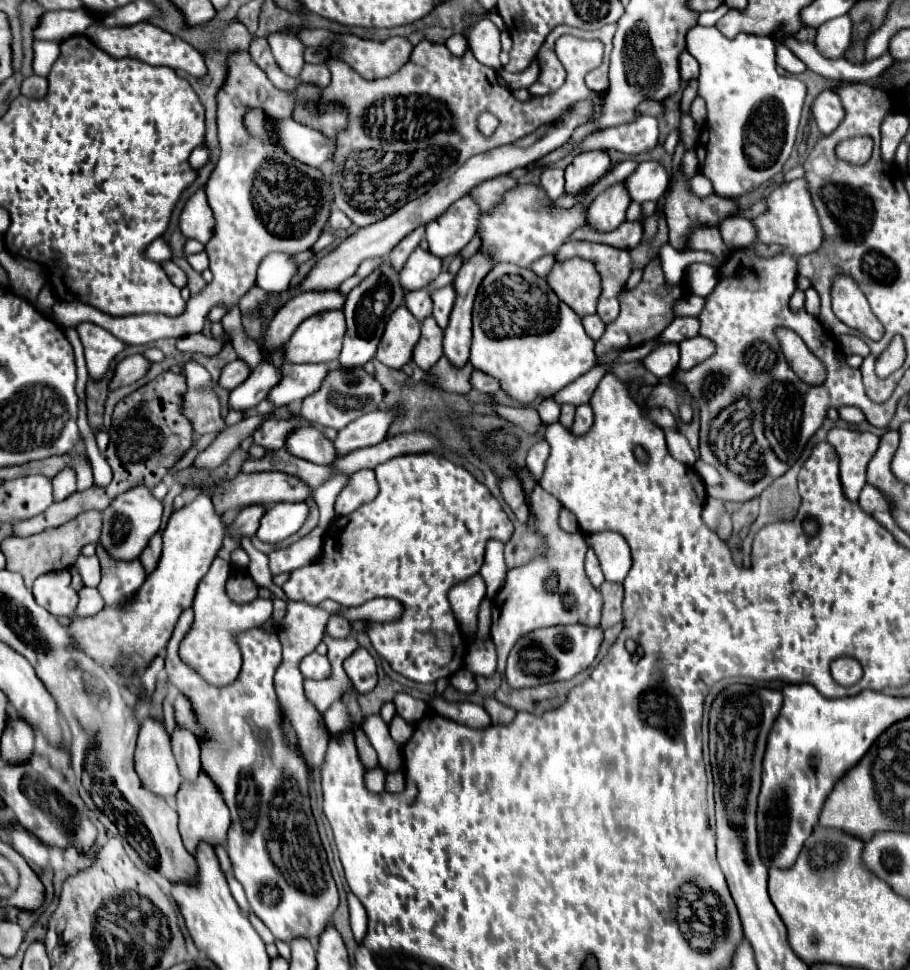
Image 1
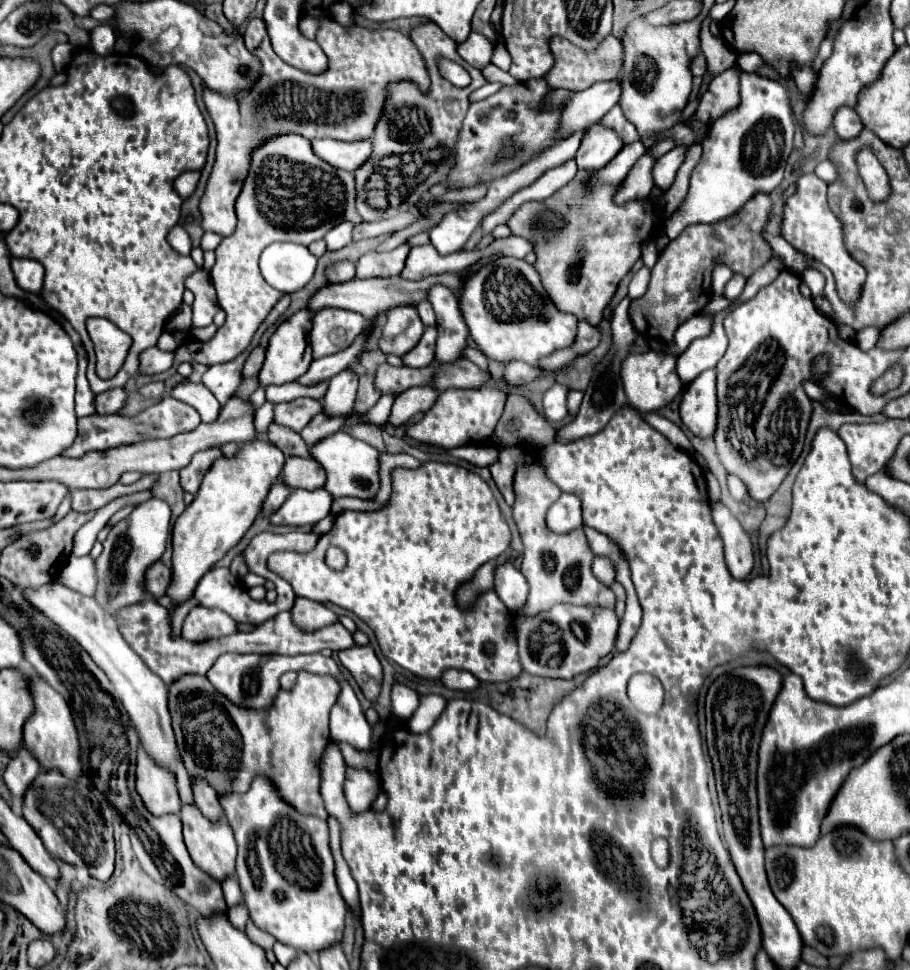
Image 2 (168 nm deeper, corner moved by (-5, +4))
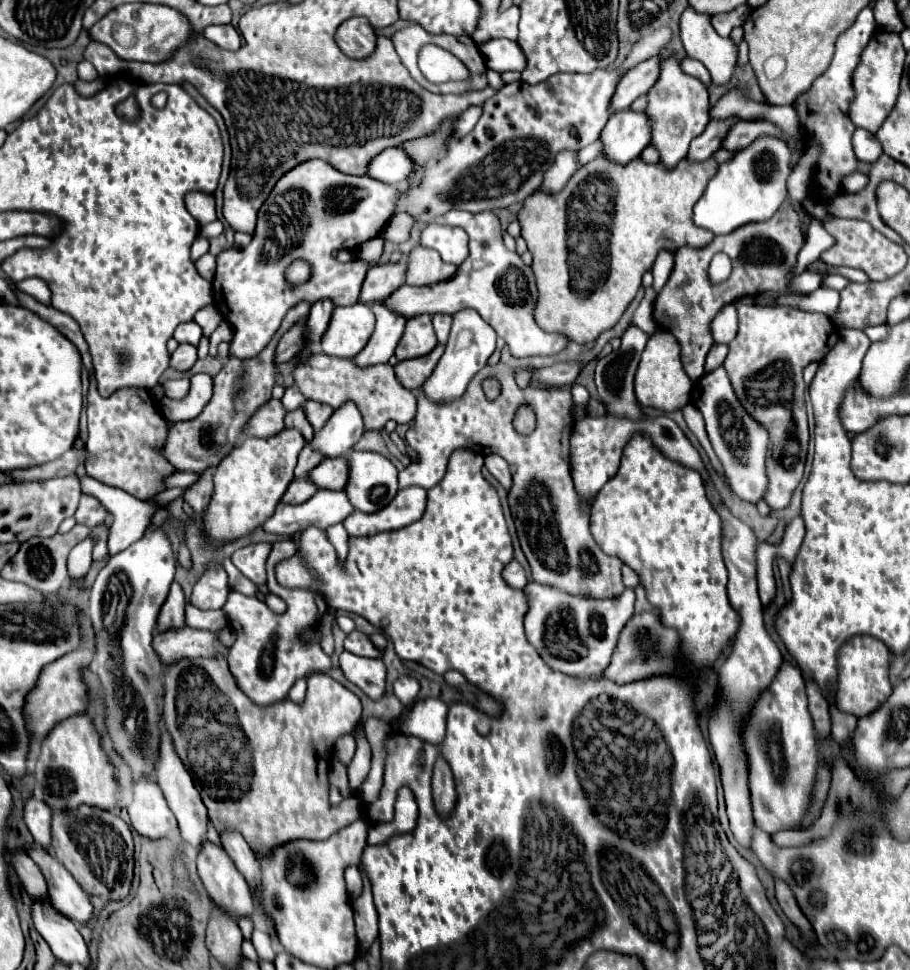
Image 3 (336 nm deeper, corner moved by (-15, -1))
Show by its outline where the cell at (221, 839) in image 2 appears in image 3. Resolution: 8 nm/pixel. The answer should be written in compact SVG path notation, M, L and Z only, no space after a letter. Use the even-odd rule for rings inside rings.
M205 839L199 849L199 855L197 855L197 873L199 873L199 879L205 887L205 891L209 893L209 897L219 907L227 909L227 913L231 913L235 917L245 917L245 915L253 913L255 903L253 903L253 893L247 887L247 879L239 873L239 869L235 867L235 863L231 861L231 857L225 853L223 847Z

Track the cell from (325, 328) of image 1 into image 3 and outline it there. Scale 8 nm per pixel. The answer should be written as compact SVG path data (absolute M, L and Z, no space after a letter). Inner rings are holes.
M367 303L347 309L335 307L327 333L321 341L321 351L331 357L355 357L367 345L375 327L375 315Z

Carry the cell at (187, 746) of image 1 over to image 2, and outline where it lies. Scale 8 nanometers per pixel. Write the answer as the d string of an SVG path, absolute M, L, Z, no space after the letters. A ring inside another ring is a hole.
M195 780L193 784L193 794L195 794L195 802L197 802L197 808L205 814L207 820L225 820L225 812L221 810L221 804L219 804L219 796L213 788L209 788L207 780Z

